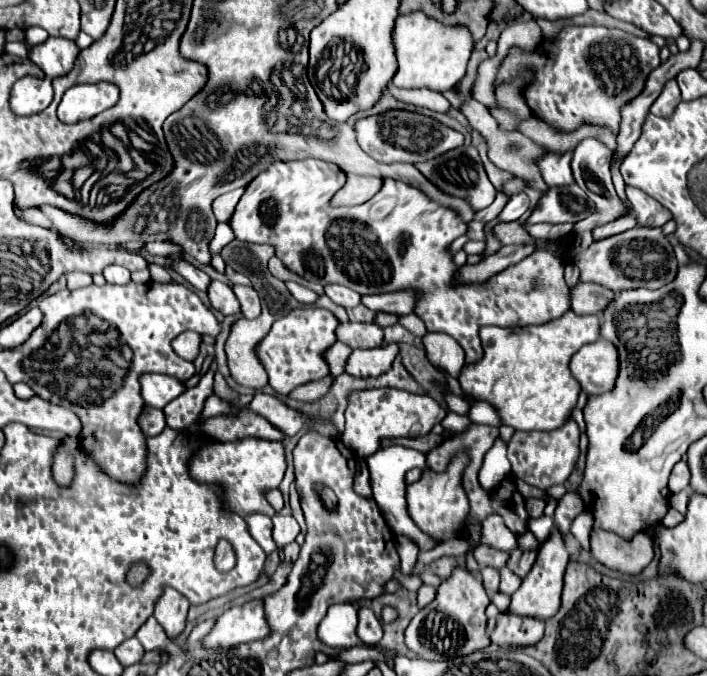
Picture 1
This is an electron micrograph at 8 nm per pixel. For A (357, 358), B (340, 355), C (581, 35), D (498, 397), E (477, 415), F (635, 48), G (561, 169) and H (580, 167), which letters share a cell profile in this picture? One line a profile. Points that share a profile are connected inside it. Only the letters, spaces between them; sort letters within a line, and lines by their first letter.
A
B
C F
D
E
G
H

